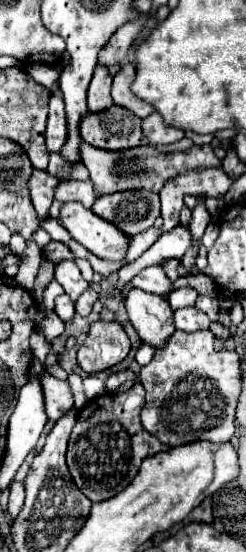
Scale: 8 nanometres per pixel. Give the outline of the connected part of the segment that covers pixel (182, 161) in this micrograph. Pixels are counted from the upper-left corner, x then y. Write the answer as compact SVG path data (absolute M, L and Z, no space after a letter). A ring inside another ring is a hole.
M80 142L78 152L80 152L80 158L82 158L84 166L90 172L90 182L92 182L98 196L114 194L114 192L126 192L126 190L160 192L168 180L172 180L172 178L176 178L184 172L220 166L218 158L212 152L212 146L192 146L186 152L164 154L158 148L154 148L152 144L112 152L112 150L98 150L94 146L86 146L86 142Z

